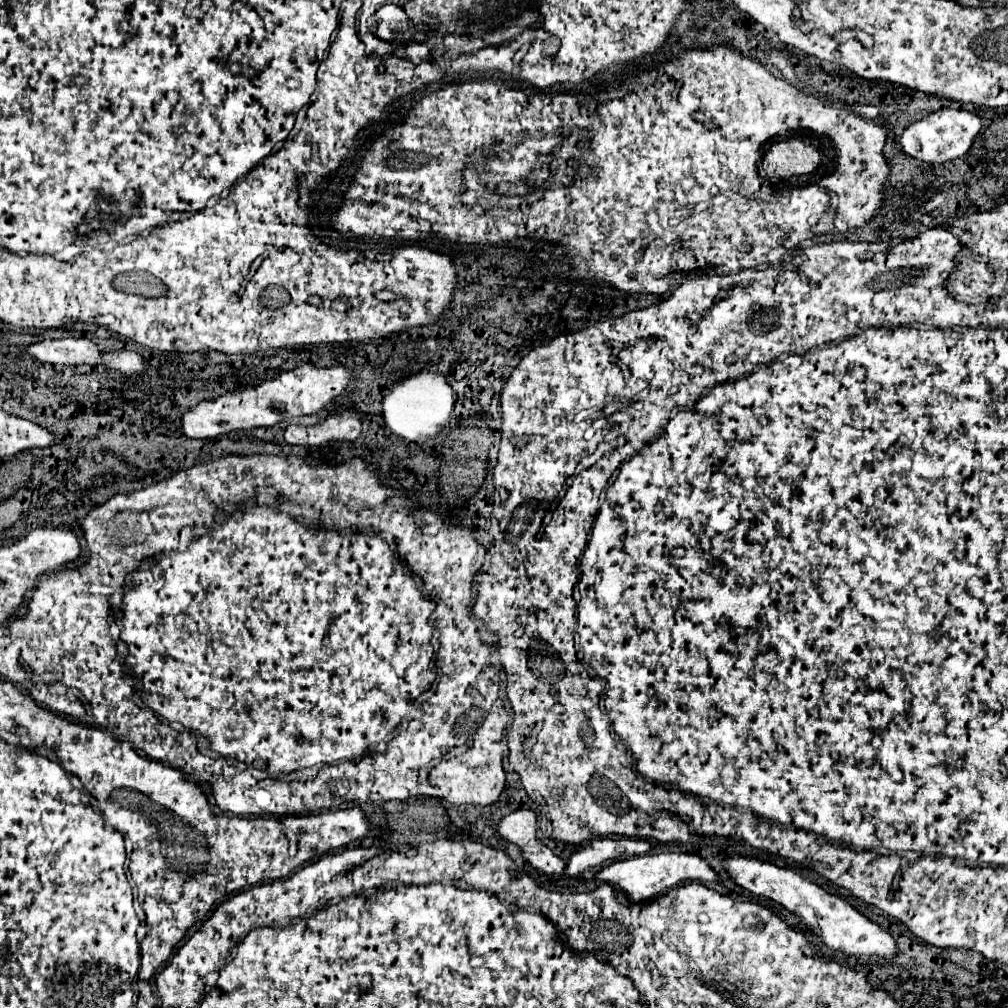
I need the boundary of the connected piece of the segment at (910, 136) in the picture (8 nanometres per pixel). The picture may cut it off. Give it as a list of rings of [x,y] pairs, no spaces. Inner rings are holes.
[[[938,110],[926,116],[924,120],[908,126],[902,134],[900,144],[906,150],[906,154],[918,160],[932,162],[932,164],[944,164],[944,162],[964,156],[970,150],[974,138],[978,136],[980,128],[982,128],[982,120],[968,110]]]

